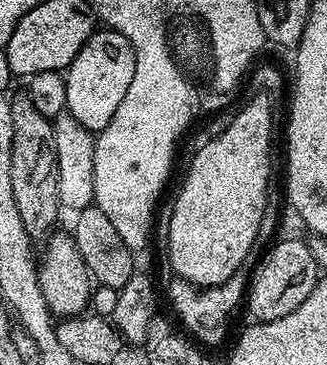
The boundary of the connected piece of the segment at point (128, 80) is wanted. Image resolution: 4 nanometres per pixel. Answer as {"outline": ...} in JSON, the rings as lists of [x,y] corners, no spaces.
{"outline":[[[96,30],[80,46],[80,54],[65,69],[66,89],[66,112],[80,126],[84,126],[95,134],[102,132],[108,122],[112,122],[112,114],[116,114],[120,102],[124,102],[124,94],[128,94],[128,86],[132,86],[132,74],[136,74],[136,54],[124,38],[124,34],[109,30]]]}

